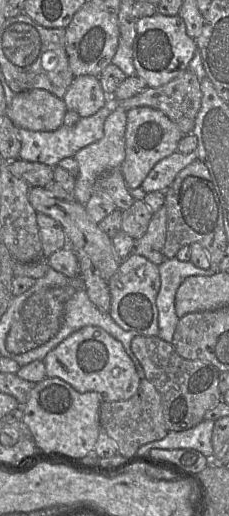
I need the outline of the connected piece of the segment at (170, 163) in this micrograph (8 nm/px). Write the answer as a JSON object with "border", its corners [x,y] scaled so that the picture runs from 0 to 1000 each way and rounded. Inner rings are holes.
{"border":[[[777,293],[699,310],[646,335],[616,357],[616,366],[638,374],[668,370],[721,372],[769,339],[817,320],[860,308],[856,295],[795,298]]]}

